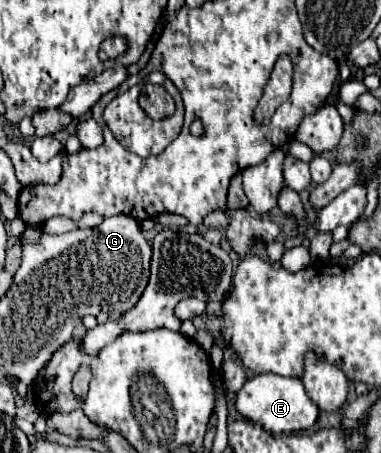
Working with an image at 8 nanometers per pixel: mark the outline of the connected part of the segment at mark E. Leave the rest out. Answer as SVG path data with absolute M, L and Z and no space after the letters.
M272 372L248 378L248 382L236 394L236 410L244 418L264 426L274 434L294 434L310 430L320 418L320 408L310 400L300 378L284 378Z

